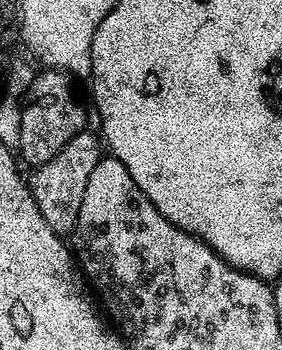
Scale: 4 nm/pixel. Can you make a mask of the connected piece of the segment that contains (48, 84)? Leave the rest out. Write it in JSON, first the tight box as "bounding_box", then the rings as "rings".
{"bounding_box":[19,69,87,168],"rings":[[[41,69],[38,72],[29,87],[29,95],[33,100],[26,102],[21,108],[19,155],[24,162],[25,159],[29,162],[30,168],[51,161],[51,157],[55,157],[55,153],[59,153],[59,149],[63,149],[63,145],[71,141],[71,137],[87,127],[85,111],[73,92],[74,80],[63,71]]]}

